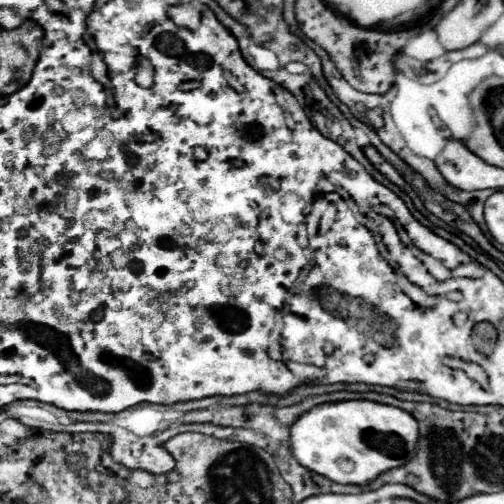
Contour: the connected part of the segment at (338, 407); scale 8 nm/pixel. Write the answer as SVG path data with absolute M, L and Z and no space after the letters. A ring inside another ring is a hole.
M342 400L342 402L324 402L308 412L300 414L290 426L290 450L292 456L308 470L318 472L338 484L366 484L374 480L380 472L388 468L396 468L408 460L408 456L416 454L416 420L408 416L408 412L378 404L372 400ZM342 460L348 460L348 466L340 466Z

